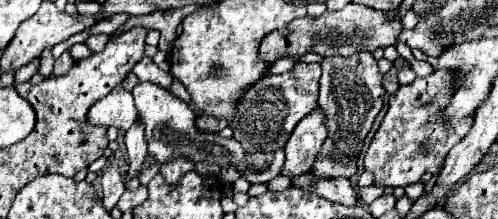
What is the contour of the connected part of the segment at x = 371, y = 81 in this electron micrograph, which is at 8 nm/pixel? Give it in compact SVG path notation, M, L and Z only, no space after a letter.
M358 52L356 56L342 58L324 58L320 62L322 78L320 78L320 98L318 106L324 112L324 124L328 128L328 136L310 168L314 180L318 178L350 178L358 170L358 154L362 150L364 138L372 128L374 118L382 108L384 88L382 88L382 74L372 54Z

